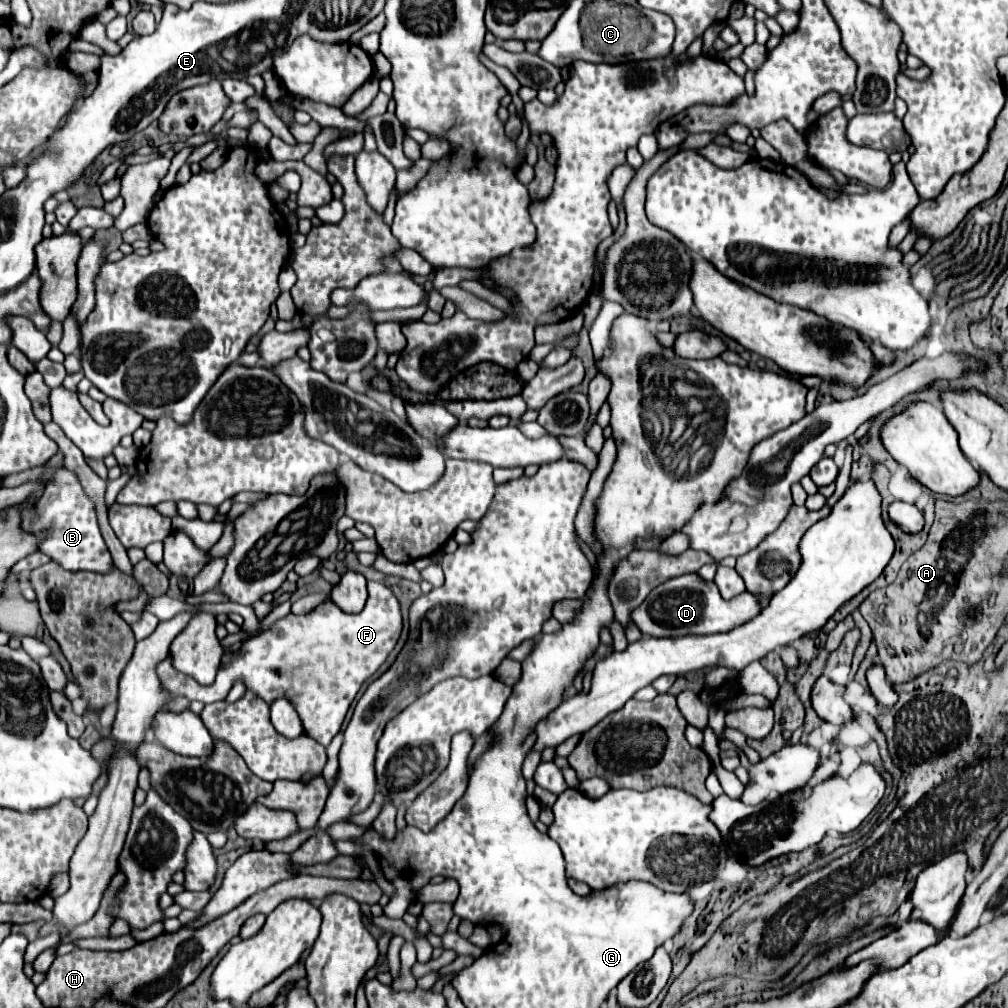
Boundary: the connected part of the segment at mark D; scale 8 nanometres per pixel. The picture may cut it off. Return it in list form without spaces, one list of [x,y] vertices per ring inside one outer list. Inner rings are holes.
[[[684,574],[670,578],[648,594],[648,598],[632,612],[632,620],[638,624],[642,634],[666,638],[686,634],[718,634],[728,632],[760,614],[760,602],[752,594],[744,592],[738,598],[724,600],[714,582],[702,580],[698,574]]]

